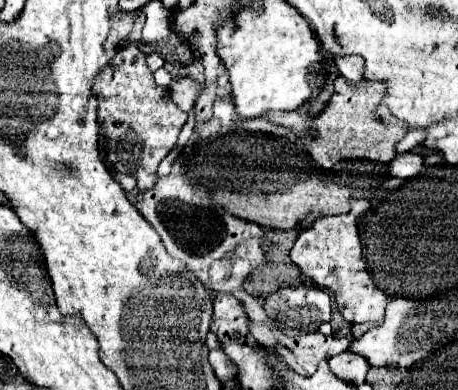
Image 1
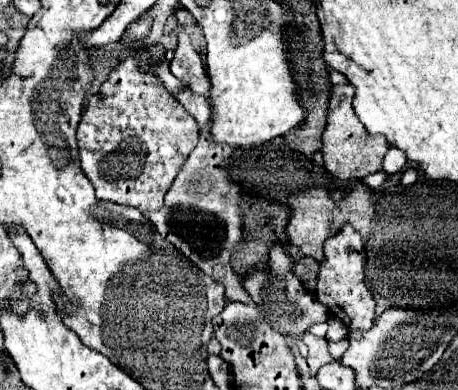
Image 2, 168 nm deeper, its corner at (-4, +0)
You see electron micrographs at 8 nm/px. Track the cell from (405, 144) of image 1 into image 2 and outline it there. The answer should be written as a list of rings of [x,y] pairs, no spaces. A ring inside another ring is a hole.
[[[389,148],[389,152],[385,154],[385,160],[383,160],[383,170],[387,174],[395,174],[405,166],[405,162],[407,162],[407,158],[403,156],[403,152],[399,152],[399,148]]]

